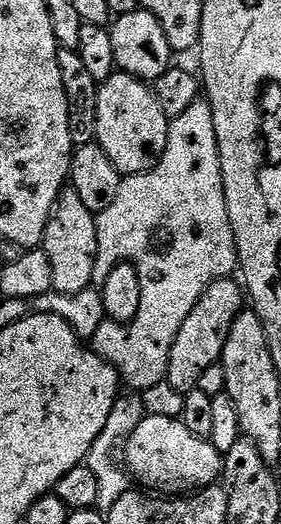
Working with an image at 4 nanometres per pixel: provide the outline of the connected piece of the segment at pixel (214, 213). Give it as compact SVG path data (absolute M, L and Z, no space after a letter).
M199 100L191 104L184 112L180 112L180 116L170 119L170 131L168 132L168 144L166 151L162 154L162 159L155 164L151 170L144 174L132 174L123 177L120 184L120 192L116 192L116 200L112 200L112 205L104 208L104 212L97 215L98 219L98 264L99 267L109 268L118 265L120 262L130 262L136 268L138 279L140 280L140 308L134 319L130 322L114 322L105 320L97 328L95 336L92 339L92 349L110 365L118 370L119 379L123 383L126 382L131 391L143 392L152 388L153 385L167 381L166 373L168 372L168 364L170 363L170 353L172 352L172 344L176 344L176 336L180 336L180 328L184 325L184 320L188 320L188 312L192 312L192 308L196 308L196 304L200 300L200 296L204 296L204 292L214 282L218 282L222 278L229 278L239 269L238 264L238 245L234 243L234 233L232 232L232 224L228 216L228 208L226 207L226 193L224 192L224 180L222 179L222 165L220 164L220 156L218 155L218 141L216 140L216 124L214 123L214 113L209 102Z

